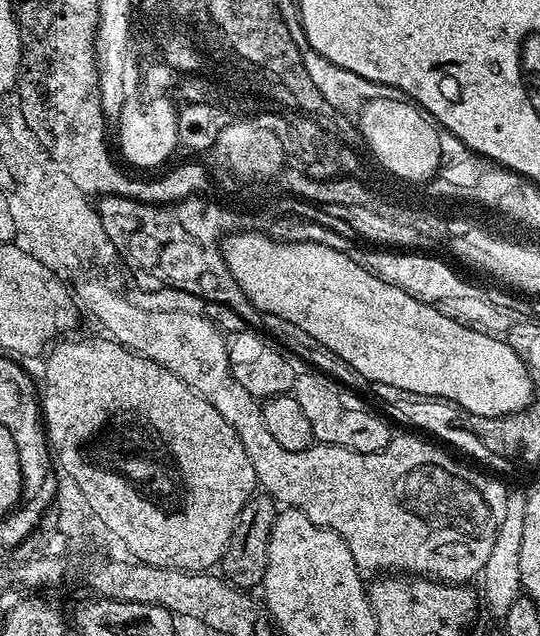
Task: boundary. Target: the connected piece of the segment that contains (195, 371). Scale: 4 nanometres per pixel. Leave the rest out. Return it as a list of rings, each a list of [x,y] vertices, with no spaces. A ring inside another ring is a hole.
[[[96,284],[82,285],[81,292],[76,296],[76,300],[85,312],[87,309],[107,329],[105,332],[118,344],[125,347],[125,349],[129,349],[132,353],[138,353],[141,357],[147,357],[156,363],[160,363],[160,367],[164,367],[168,371],[172,371],[172,375],[184,379],[184,383],[188,383],[188,387],[192,387],[192,391],[196,391],[196,395],[200,395],[200,399],[212,403],[212,407],[216,407],[216,411],[220,411],[220,415],[224,415],[224,419],[234,428],[240,443],[244,443],[244,455],[248,455],[248,463],[252,463],[252,471],[256,475],[261,492],[270,494],[279,506],[299,509],[304,515],[308,515],[308,519],[312,519],[312,523],[340,535],[340,539],[344,539],[344,543],[348,543],[348,551],[352,551],[352,559],[356,559],[359,570],[365,571],[367,574],[369,574],[368,572],[374,573],[370,575],[382,575],[387,571],[393,571],[398,575],[421,575],[435,581],[449,581],[451,583],[470,583],[473,582],[473,577],[475,580],[481,574],[484,563],[488,563],[488,555],[492,555],[492,546],[496,543],[496,531],[504,519],[504,507],[506,506],[508,492],[507,486],[504,487],[496,478],[489,477],[489,472],[478,467],[469,469],[468,466],[461,465],[456,458],[449,457],[444,450],[437,449],[436,446],[429,445],[428,442],[421,441],[418,437],[391,436],[388,447],[381,449],[379,453],[357,453],[344,447],[321,443],[315,443],[304,451],[284,451],[284,447],[280,447],[280,443],[276,443],[276,439],[272,439],[268,427],[264,427],[259,398],[251,395],[245,387],[240,387],[240,383],[236,383],[236,379],[230,370],[228,341],[225,336],[222,338],[223,330],[221,328],[218,330],[208,318],[201,317],[201,312],[145,310],[144,307],[138,307],[129,296],[110,292],[102,288],[102,285]]]

